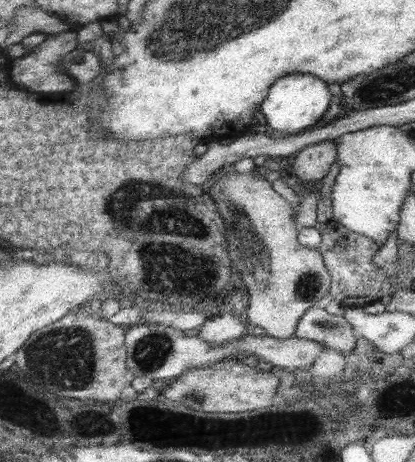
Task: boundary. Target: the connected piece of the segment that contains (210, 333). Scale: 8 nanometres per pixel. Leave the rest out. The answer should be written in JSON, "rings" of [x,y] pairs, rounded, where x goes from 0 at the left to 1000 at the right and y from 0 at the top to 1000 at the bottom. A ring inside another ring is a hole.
{"rings":[[[561,669],[545,677],[504,684],[487,706],[480,727],[501,736],[504,745],[530,747],[571,736],[600,721],[595,699],[586,697]]]}

